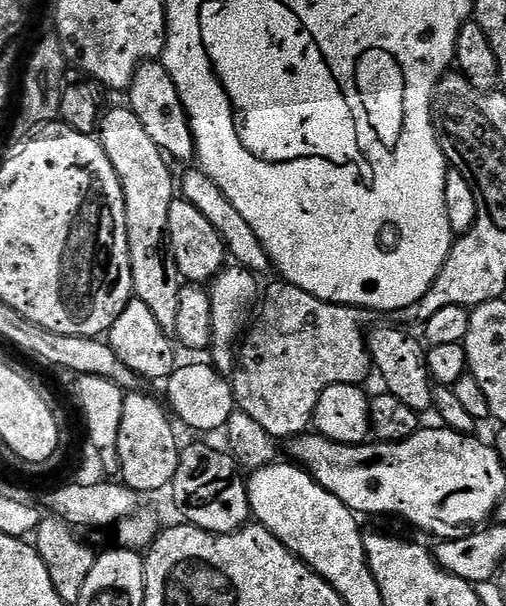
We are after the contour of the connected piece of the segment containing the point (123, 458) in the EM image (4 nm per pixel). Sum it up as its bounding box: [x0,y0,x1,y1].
[118,393,180,493]

